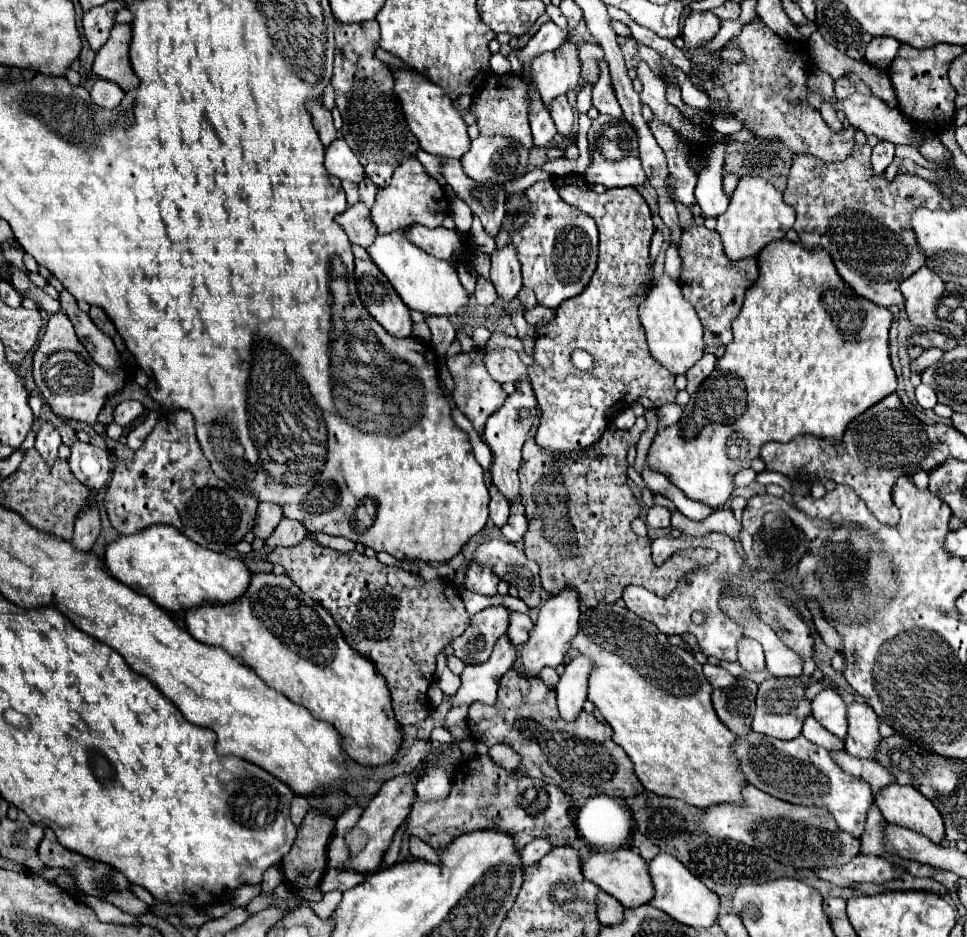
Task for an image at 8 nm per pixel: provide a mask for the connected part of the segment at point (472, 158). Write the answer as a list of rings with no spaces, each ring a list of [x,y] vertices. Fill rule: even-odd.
[[[479,135],[471,141],[471,149],[461,157],[465,173],[479,183],[519,179],[527,171],[527,161],[529,149],[515,139],[501,135]]]

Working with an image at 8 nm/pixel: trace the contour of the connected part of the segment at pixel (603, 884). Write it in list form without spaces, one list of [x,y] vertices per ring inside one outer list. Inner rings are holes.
[[[621,847],[615,851],[591,851],[591,855],[583,861],[583,877],[595,883],[601,891],[613,895],[625,907],[639,907],[653,897],[647,861],[631,847]]]

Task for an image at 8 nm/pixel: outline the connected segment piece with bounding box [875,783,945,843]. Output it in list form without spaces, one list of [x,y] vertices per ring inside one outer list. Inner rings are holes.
[[[891,783],[875,795],[875,805],[879,807],[885,821],[897,823],[925,835],[935,843],[941,843],[945,835],[941,813],[915,787]]]

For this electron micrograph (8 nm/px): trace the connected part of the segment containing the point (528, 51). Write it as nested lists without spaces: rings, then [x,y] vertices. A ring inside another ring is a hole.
[[[553,21],[543,23],[539,27],[539,31],[531,37],[531,41],[519,51],[519,59],[523,63],[523,79],[527,81],[527,61],[531,61],[531,57],[539,55],[539,53],[547,53],[547,51],[555,51],[559,49],[559,45],[563,45],[565,41],[569,41],[569,29],[561,29],[557,27]]]

